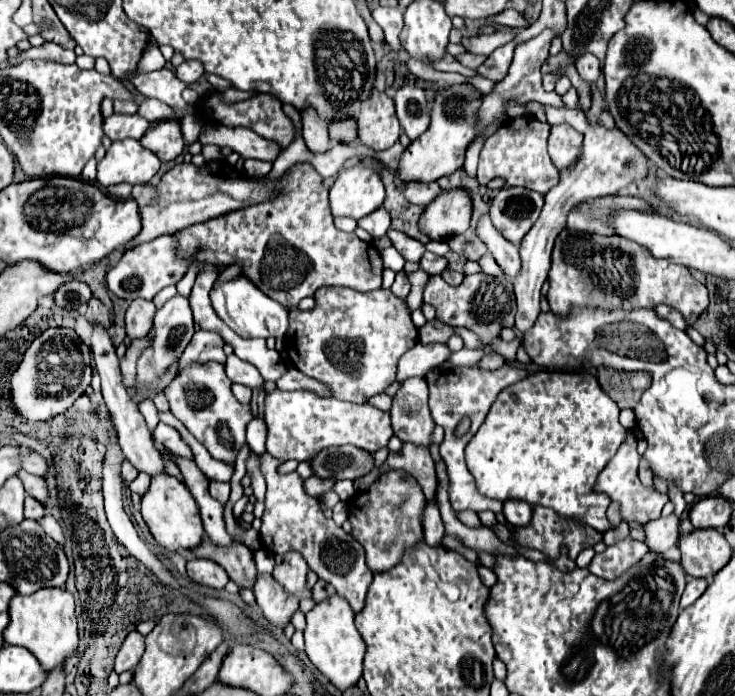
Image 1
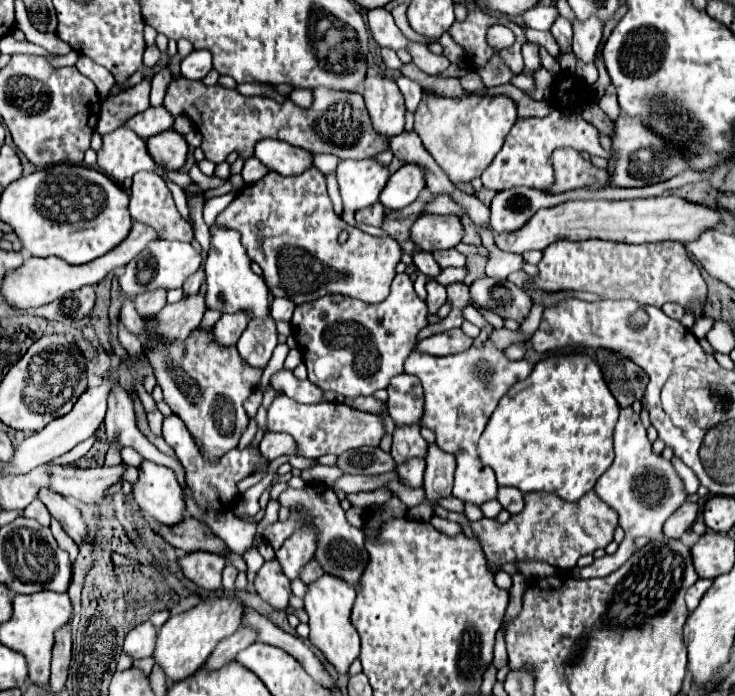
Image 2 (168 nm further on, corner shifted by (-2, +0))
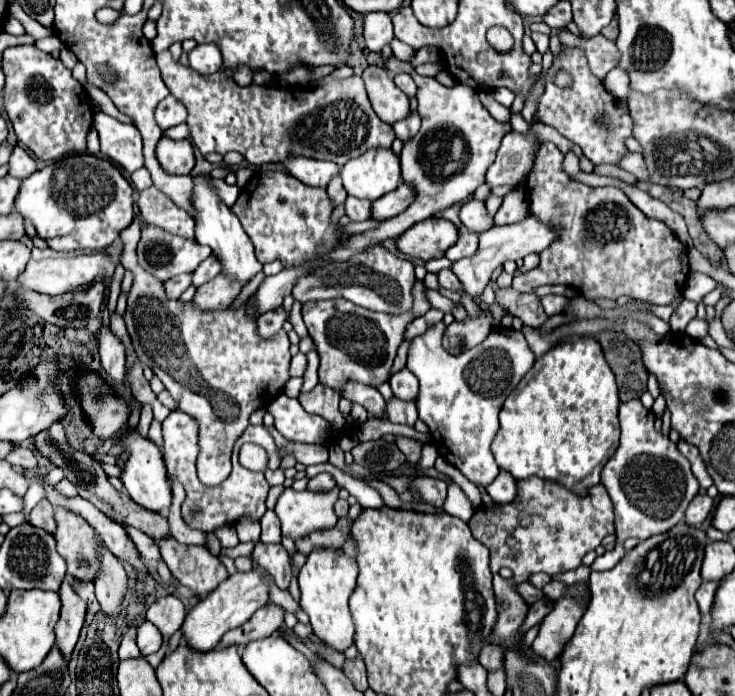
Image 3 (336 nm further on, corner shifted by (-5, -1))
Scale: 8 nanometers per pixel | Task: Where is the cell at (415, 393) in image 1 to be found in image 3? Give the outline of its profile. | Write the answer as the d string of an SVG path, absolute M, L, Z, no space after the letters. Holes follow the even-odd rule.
M407 368L399 370L397 374L393 374L389 384L391 384L391 390L393 390L395 398L399 398L403 402L415 402L417 400L419 380Z

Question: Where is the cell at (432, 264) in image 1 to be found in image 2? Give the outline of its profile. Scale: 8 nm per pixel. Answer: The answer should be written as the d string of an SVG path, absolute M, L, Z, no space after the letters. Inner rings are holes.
M446 249L446 251L436 251L434 253L436 261L440 267L464 267L466 265L466 255L462 255L456 249Z

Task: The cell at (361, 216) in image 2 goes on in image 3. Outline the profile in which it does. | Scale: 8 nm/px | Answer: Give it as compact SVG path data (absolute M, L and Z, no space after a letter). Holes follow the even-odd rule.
M347 196L347 200L345 200L345 212L347 212L347 216L349 216L353 222L369 220L369 218L371 218L371 202Z

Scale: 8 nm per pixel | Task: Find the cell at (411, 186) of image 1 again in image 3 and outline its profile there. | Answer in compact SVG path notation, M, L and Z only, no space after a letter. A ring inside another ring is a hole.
M475 198L461 204L459 218L461 218L463 226L467 226L471 232L485 232L493 226L493 218L487 214L485 202L479 202Z

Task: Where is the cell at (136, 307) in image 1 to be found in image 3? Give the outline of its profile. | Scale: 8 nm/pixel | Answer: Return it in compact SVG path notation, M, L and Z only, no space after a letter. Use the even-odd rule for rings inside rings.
M191 274L175 276L175 278L167 280L163 286L165 286L165 294L167 294L167 298L175 298L175 300L177 300L177 298L191 286Z

